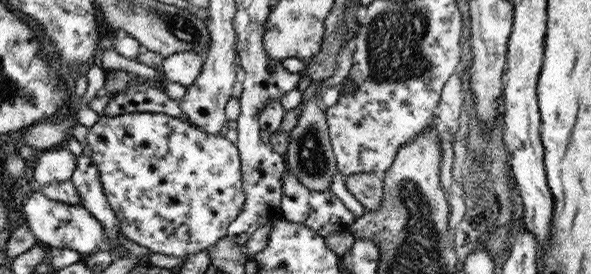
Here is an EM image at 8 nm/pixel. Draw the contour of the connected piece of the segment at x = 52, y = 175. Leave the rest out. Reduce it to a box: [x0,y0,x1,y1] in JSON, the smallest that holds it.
[30,145,77,186]

